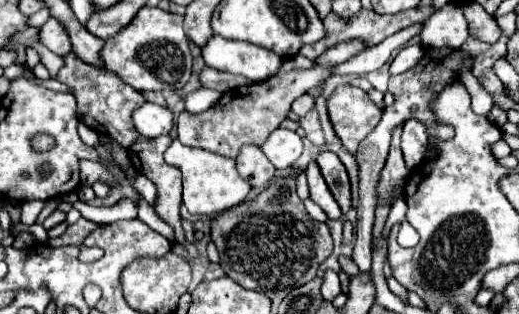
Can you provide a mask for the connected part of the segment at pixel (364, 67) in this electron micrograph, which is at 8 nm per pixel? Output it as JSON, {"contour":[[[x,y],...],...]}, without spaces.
{"contour":[[[414,24],[414,26],[406,28],[406,30],[396,32],[394,36],[386,38],[378,46],[366,48],[366,52],[360,52],[358,56],[354,56],[354,60],[350,60],[346,64],[338,64],[338,68],[334,68],[332,74],[354,74],[354,76],[360,76],[360,74],[368,74],[368,72],[380,70],[388,62],[392,50],[404,46],[410,38],[414,38],[420,32],[420,28],[422,28],[422,24]]]}

